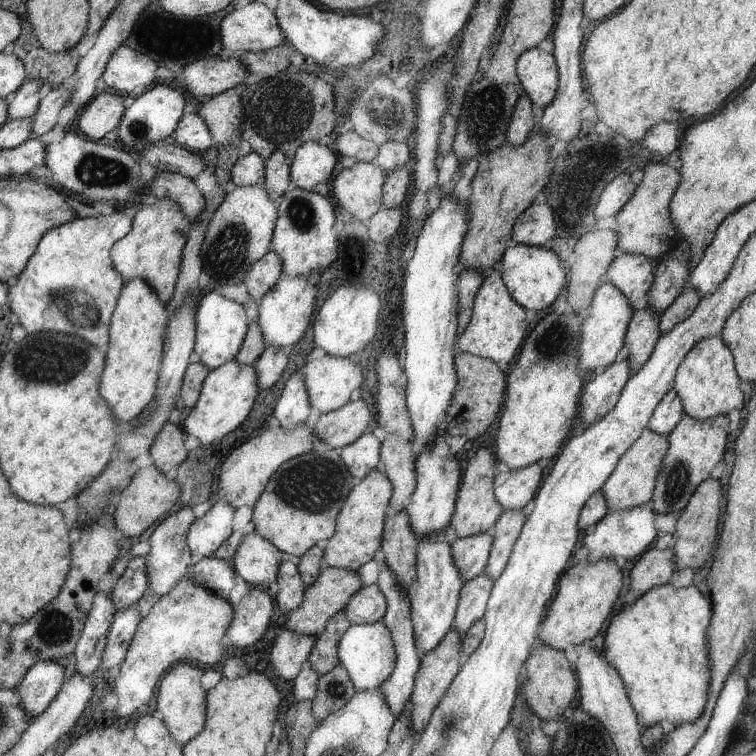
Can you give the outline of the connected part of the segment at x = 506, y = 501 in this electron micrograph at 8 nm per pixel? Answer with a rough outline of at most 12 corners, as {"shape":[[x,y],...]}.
{"shape":[[538,462],[497,472],[492,488],[504,513],[535,498],[547,468]]}

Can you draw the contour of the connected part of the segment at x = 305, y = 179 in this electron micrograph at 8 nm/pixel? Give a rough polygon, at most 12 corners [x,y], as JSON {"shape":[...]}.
{"shape":[[302,144],[290,164],[294,186],[310,192],[334,172],[333,149]]}

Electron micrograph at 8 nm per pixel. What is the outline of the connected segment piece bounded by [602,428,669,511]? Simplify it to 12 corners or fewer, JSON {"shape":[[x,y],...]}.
{"shape":[[649,428],[602,492],[610,509],[653,500],[667,437]]}

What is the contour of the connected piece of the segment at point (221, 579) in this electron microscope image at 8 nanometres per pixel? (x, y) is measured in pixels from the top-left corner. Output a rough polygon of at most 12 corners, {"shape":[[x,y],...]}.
{"shape":[[202,558],[185,577],[227,598],[234,588],[231,560]]}

